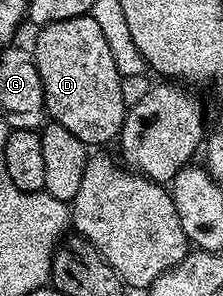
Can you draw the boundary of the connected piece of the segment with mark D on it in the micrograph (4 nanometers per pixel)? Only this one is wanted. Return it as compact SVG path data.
M94 16L56 21L41 28L37 34L32 52L43 85L45 114L91 148L101 148L98 147L101 143L113 144L126 120L128 98L122 92L124 78L117 71L112 51Z

